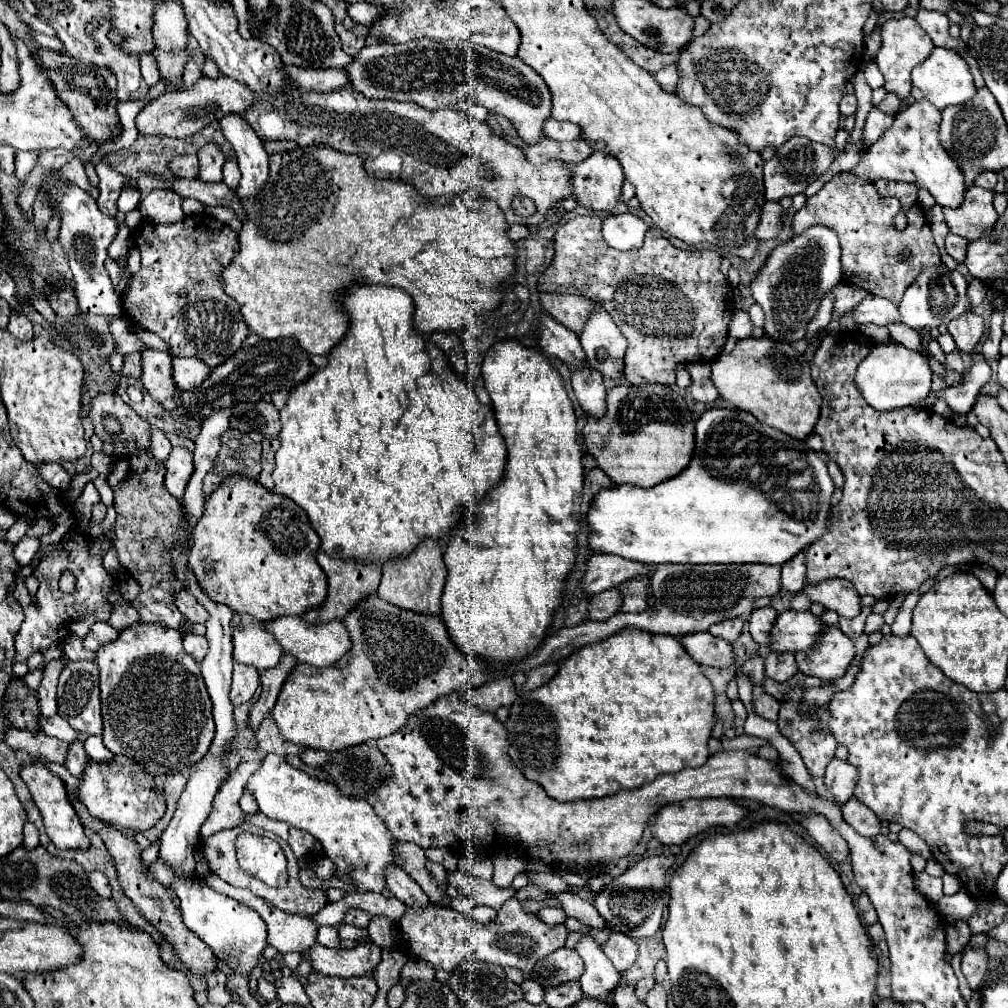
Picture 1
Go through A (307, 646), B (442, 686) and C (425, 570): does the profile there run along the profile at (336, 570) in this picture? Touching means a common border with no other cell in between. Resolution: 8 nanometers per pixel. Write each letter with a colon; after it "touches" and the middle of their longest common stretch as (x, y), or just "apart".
A: touches (320, 623)
B: touches (358, 603)
C: touches (380, 580)

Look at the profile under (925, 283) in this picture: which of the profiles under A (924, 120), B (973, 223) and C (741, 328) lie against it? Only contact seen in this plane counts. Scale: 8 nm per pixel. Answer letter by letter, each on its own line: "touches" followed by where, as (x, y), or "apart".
A: apart
B: apart
C: apart

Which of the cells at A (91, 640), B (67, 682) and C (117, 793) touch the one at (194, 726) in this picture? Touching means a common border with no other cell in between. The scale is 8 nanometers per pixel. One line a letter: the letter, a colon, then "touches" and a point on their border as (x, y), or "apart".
A: touches (108, 642)
B: touches (99, 696)
C: touches (137, 764)

